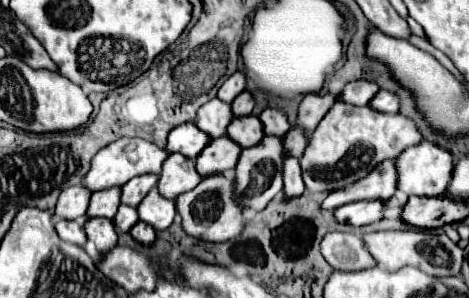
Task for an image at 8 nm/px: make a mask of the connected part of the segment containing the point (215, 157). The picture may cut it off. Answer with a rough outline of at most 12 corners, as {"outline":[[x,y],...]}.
{"outline":[[228,135],[216,137],[200,153],[202,177],[236,167],[242,147]]}

